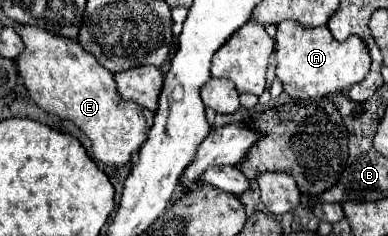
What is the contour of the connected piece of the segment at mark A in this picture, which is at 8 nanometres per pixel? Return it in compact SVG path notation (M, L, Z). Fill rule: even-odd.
M281 21L277 25L275 55L277 77L281 79L283 89L297 99L315 99L341 93L343 89L363 81L371 65L369 51L357 35L351 35L345 41L335 41L325 25L303 29L295 21Z

